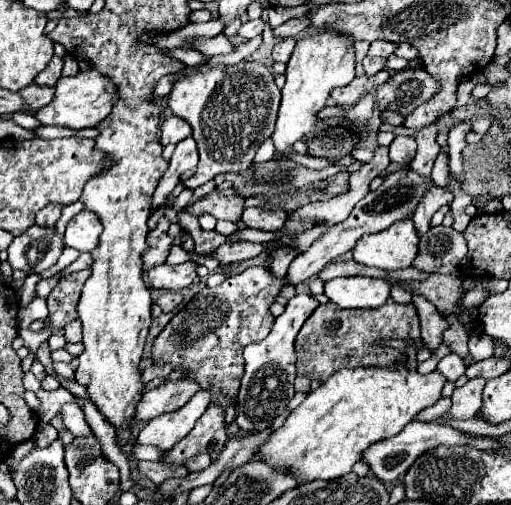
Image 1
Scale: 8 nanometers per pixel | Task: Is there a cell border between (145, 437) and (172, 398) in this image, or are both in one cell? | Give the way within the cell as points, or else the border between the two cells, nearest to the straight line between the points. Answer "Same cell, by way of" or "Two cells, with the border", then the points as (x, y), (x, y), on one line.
Two cells, with the border (146, 421), (153, 420), (162, 414), (179, 410), (190, 401), (194, 394), (197, 394), (197, 390)

